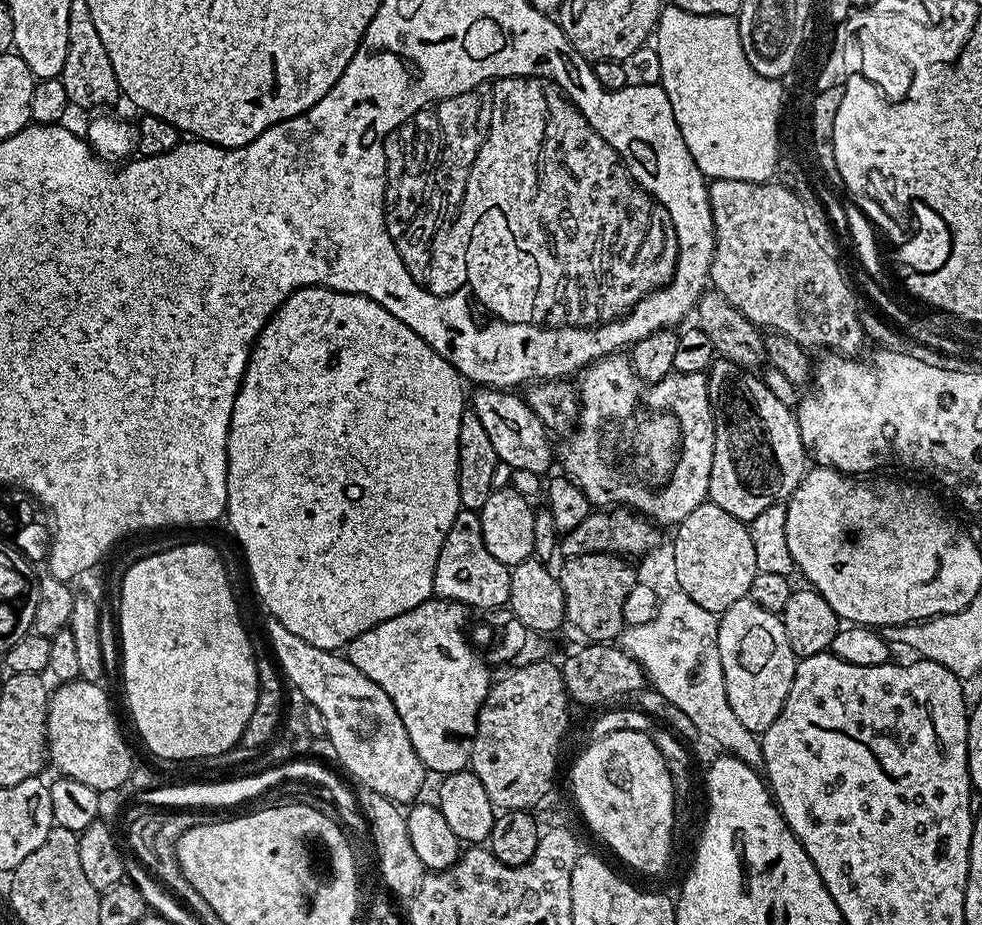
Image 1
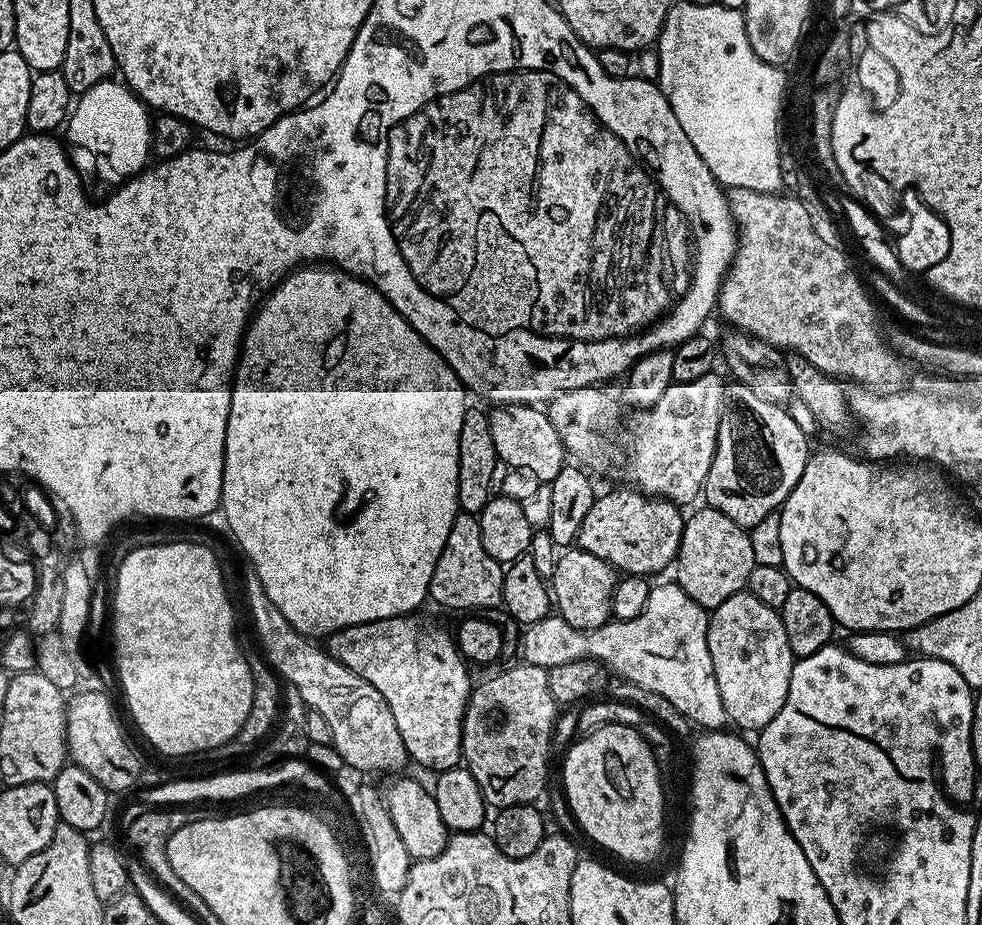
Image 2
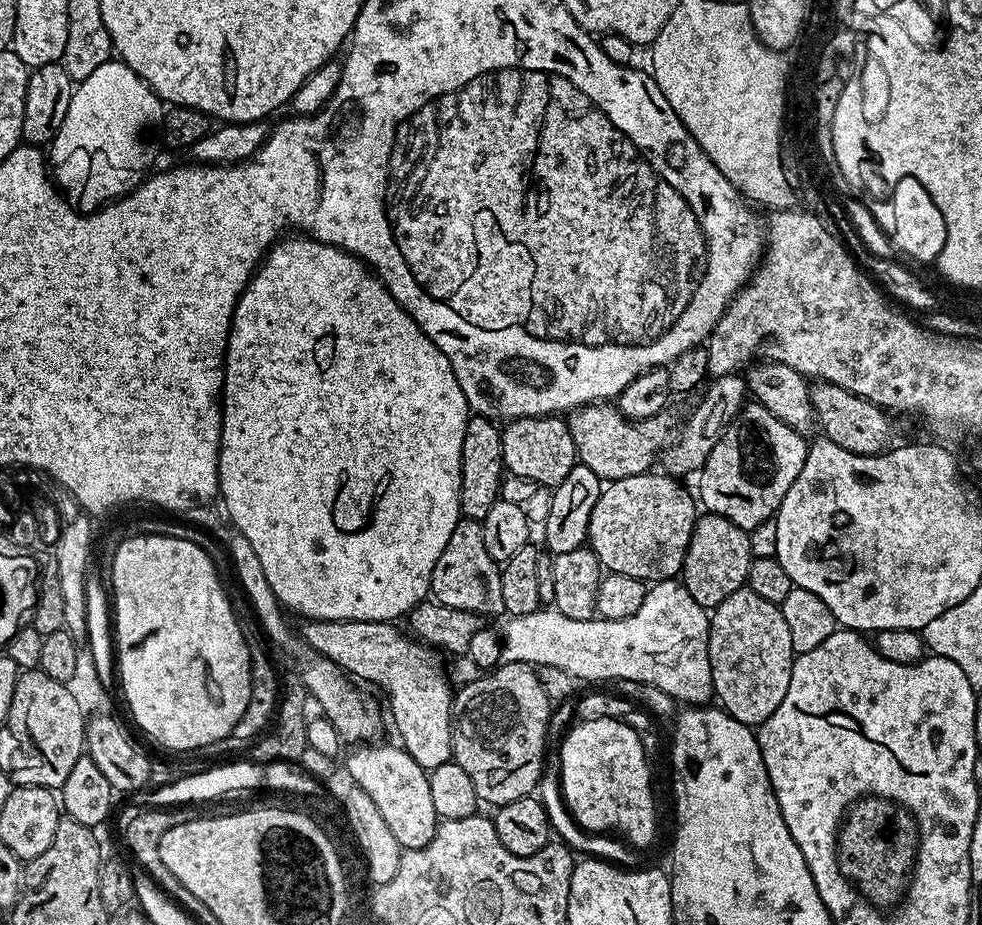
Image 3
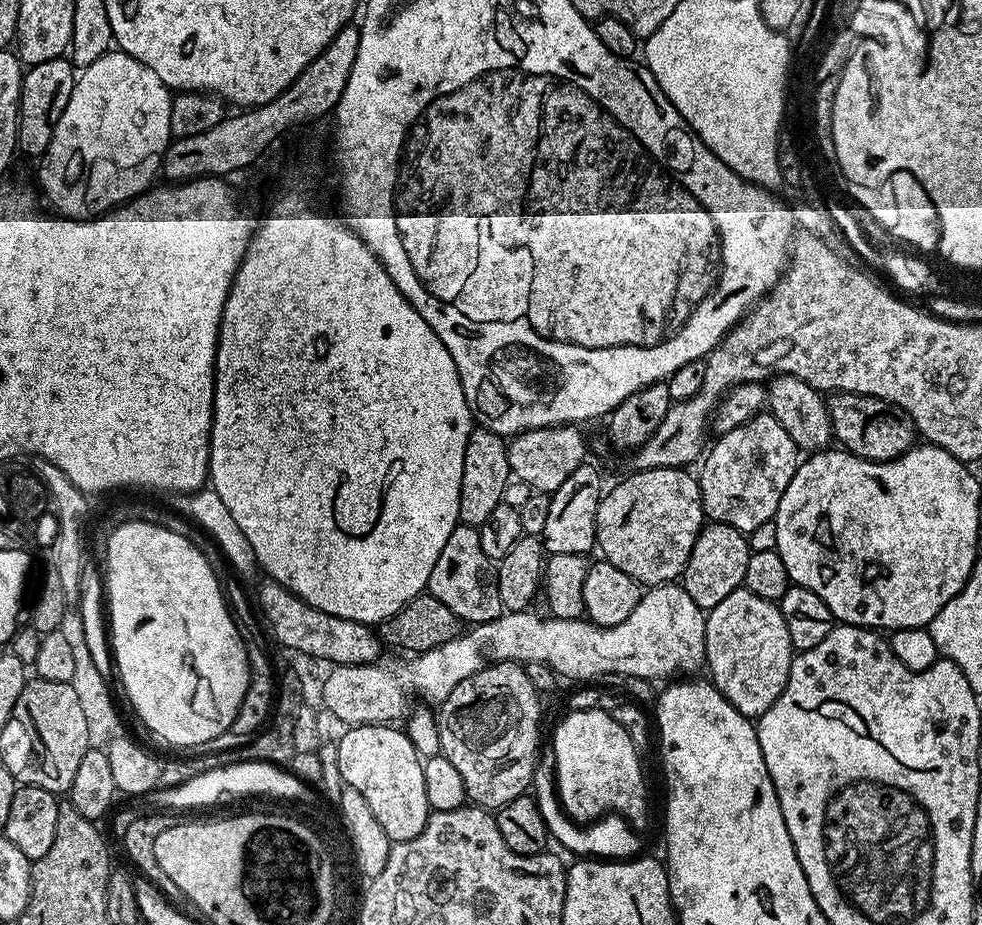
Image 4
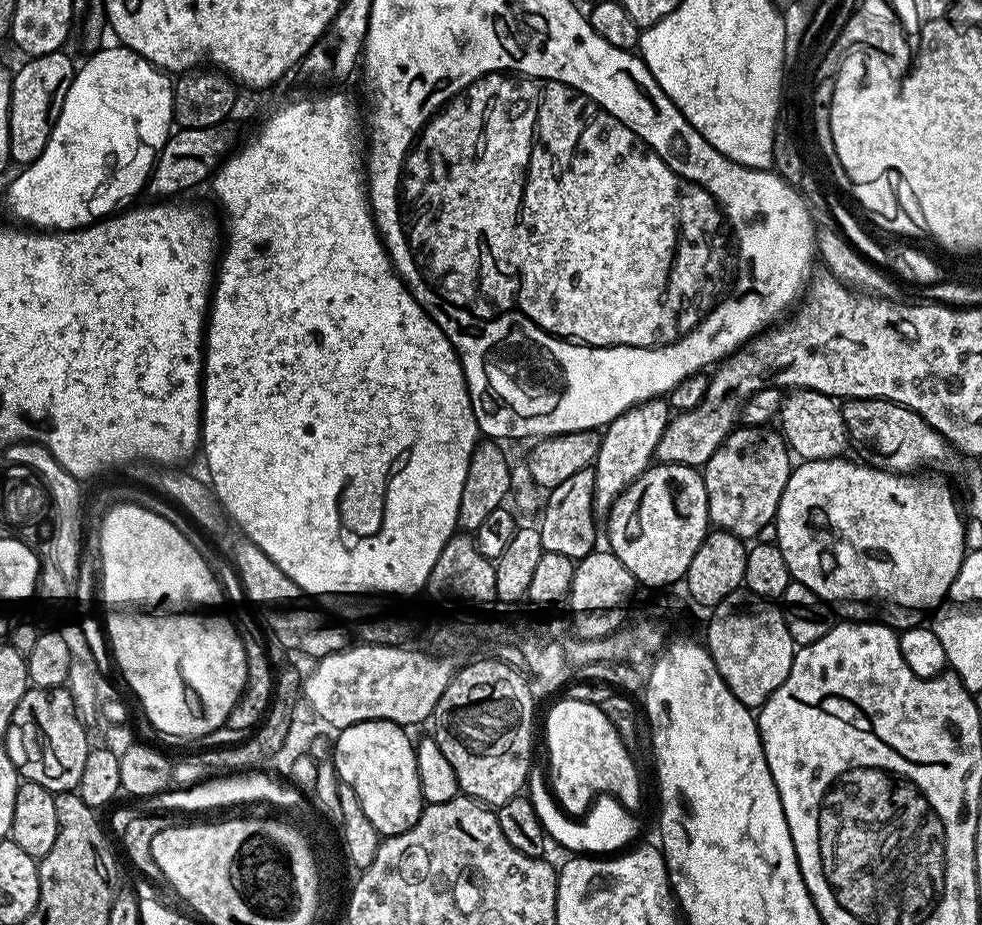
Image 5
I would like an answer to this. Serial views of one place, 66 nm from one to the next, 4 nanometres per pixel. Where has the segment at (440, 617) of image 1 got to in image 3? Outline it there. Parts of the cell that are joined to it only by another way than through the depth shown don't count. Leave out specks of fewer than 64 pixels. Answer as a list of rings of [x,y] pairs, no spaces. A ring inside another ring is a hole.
[[[310,620],[301,625],[298,632],[307,647],[313,648],[317,654],[334,662],[340,671],[349,677],[377,684],[388,695],[388,704],[392,707],[392,724],[400,735],[399,743],[409,756],[414,758],[414,762],[418,762],[418,766],[431,770],[452,760],[454,688],[450,683],[446,664],[444,668],[443,662],[436,657],[436,648],[421,643],[407,631],[399,632],[395,623],[386,620]]]

